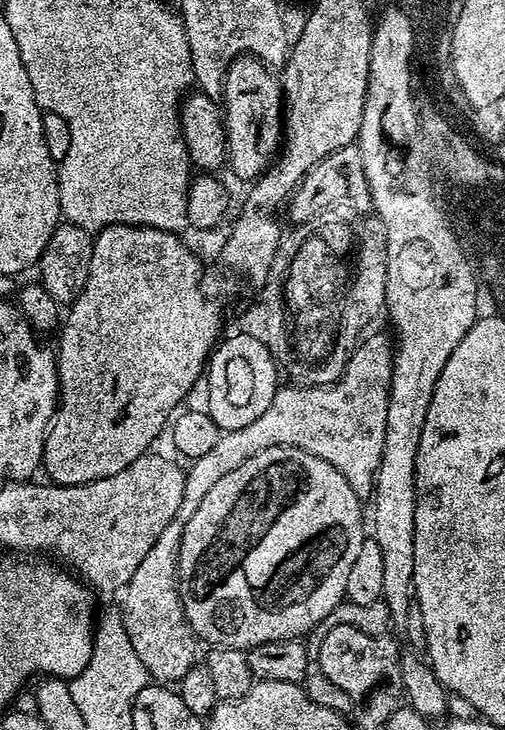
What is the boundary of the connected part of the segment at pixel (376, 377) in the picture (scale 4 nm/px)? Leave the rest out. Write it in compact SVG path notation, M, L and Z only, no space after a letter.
M380 332L367 336L365 335L360 340L365 339L357 348L351 349L348 364L335 384L322 388L277 387L270 406L266 406L265 412L258 414L258 418L254 418L254 422L250 422L250 426L242 426L242 430L221 432L218 442L214 442L214 447L208 453L202 454L202 458L193 460L187 465L184 493L176 519L170 522L170 526L166 526L166 530L162 530L162 534L158 534L158 542L154 542L154 546L150 546L150 554L146 554L146 558L142 558L138 570L134 570L134 578L130 578L130 582L122 589L122 595L119 597L121 600L118 611L121 621L124 623L126 638L133 648L134 654L137 655L138 661L145 667L153 681L164 686L175 685L194 666L192 648L188 645L190 636L183 622L180 598L176 593L176 554L180 548L180 535L184 533L184 521L188 520L190 514L197 509L198 502L202 502L202 498L206 496L210 486L214 486L214 482L226 478L226 474L230 474L230 470L238 470L238 466L242 466L242 462L254 458L262 450L297 448L299 452L309 452L311 456L316 456L322 462L332 466L338 474L342 474L342 478L352 488L356 497L371 497L372 485L376 482L376 471L382 458L382 442L386 438L386 406L388 405L388 386L392 381L394 344L389 337L387 340Z

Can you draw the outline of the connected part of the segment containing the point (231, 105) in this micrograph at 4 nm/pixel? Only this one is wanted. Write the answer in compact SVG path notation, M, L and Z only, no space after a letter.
M241 58L232 61L223 73L224 112L222 123L226 133L226 164L240 180L255 181L268 167L282 144L282 88L261 61Z

